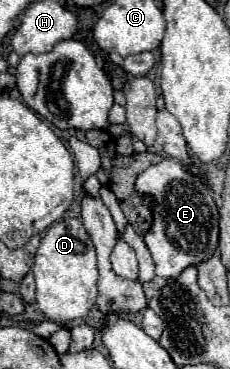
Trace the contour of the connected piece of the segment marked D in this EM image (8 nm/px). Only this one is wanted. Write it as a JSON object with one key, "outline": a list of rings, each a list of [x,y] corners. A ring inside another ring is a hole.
{"outline":[[[63,218],[41,234],[31,272],[37,286],[37,306],[47,318],[69,322],[89,314],[97,300],[97,258],[95,246],[79,218]]]}

